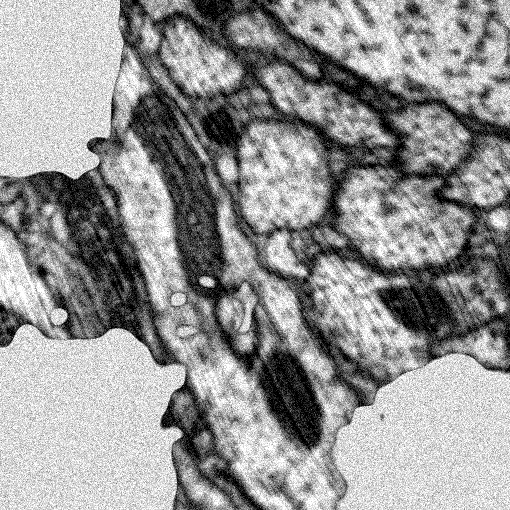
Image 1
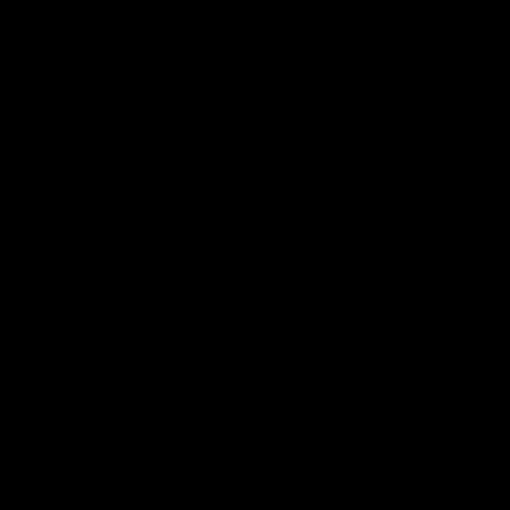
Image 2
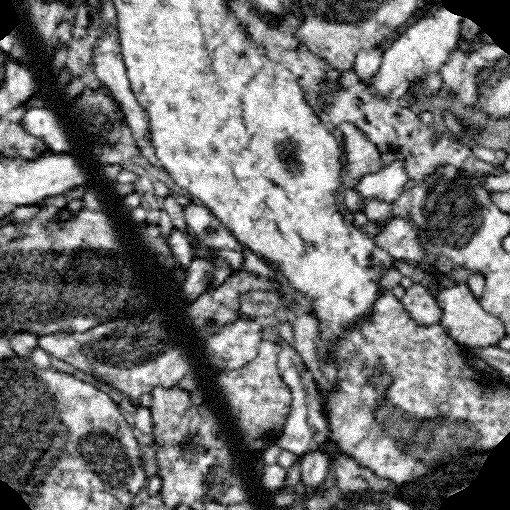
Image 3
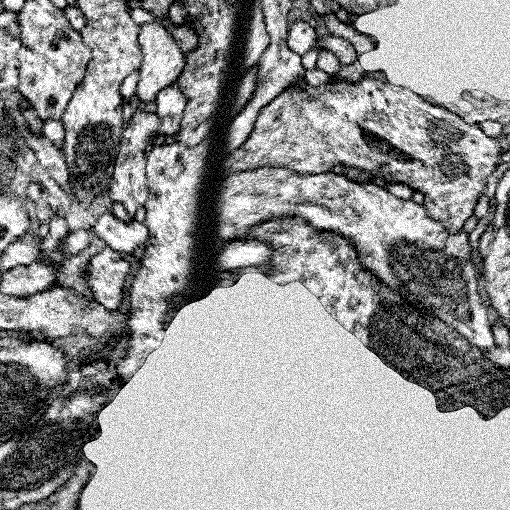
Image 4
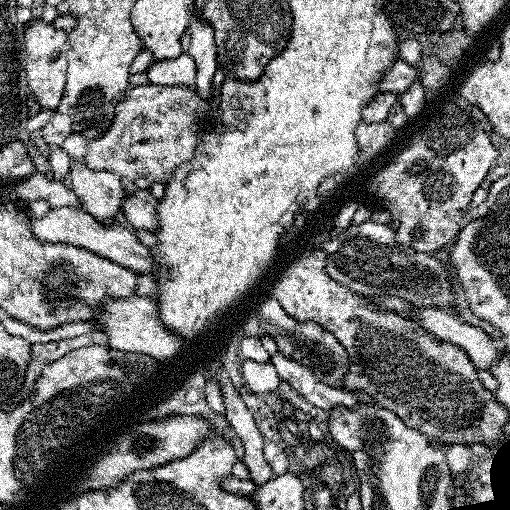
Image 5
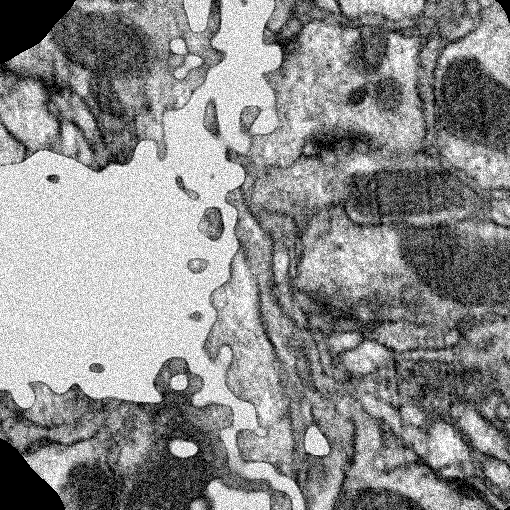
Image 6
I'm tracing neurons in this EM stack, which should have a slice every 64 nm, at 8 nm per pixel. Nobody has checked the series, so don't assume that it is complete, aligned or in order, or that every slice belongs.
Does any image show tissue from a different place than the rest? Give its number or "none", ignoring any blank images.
1

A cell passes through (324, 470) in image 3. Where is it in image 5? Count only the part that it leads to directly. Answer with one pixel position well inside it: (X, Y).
(397, 81)

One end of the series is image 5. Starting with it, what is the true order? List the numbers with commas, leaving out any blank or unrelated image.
5, 6, 4, 3

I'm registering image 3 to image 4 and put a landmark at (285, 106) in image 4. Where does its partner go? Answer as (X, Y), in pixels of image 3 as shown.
(277, 408)

